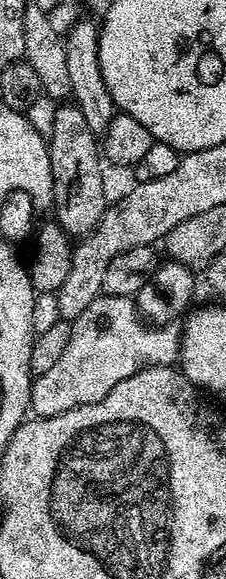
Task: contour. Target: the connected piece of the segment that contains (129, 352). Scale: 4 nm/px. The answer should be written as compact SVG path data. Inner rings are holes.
M106 294L92 300L85 312L70 322L70 339L64 347L60 360L48 368L48 372L37 375L30 383L30 410L37 417L51 418L60 416L60 412L72 412L72 408L84 404L96 404L96 400L104 400L120 380L128 380L145 366L169 366L178 362L180 330L174 324L147 324L140 317L133 297L117 298Z

